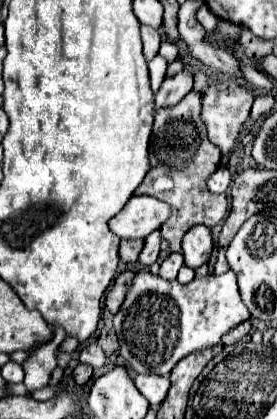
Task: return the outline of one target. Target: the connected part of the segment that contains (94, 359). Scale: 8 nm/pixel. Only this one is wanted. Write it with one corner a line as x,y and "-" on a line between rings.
92,342
80,350
80,362
88,364
92,368
100,368
106,362
106,356
104,356
102,348
98,348
98,344

